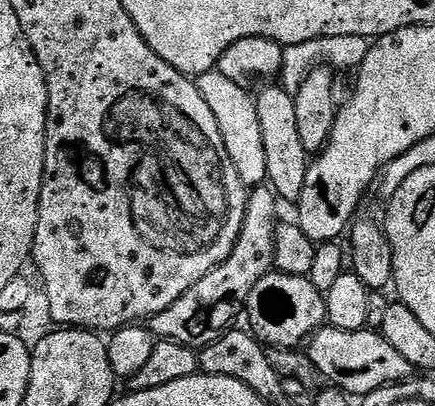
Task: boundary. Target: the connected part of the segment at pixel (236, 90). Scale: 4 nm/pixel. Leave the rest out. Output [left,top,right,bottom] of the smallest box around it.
[195,71,267,185]

